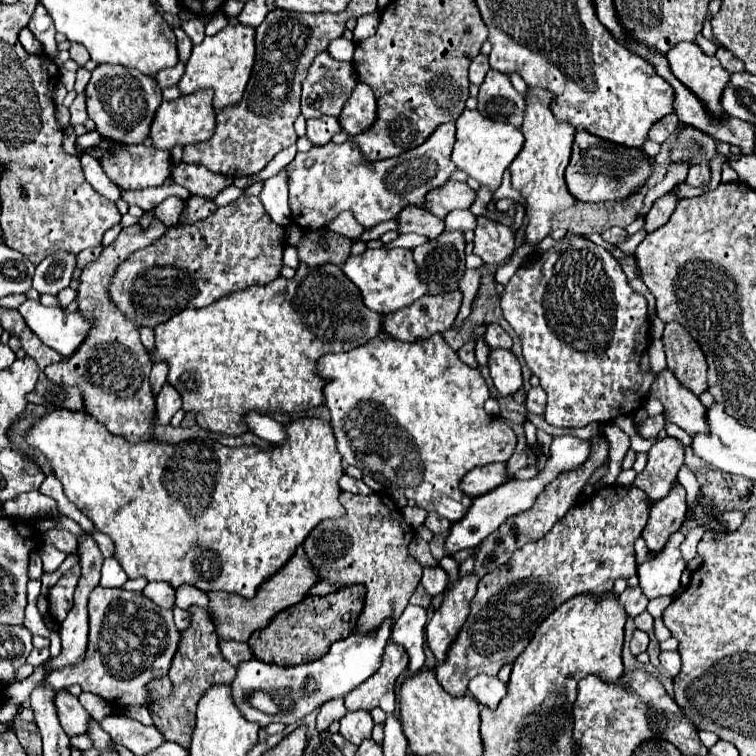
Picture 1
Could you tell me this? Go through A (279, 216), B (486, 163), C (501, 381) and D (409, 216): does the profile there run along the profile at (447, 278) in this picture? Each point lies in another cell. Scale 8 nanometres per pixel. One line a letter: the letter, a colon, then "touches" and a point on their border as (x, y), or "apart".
A: apart
B: apart
C: apart
D: touches (437, 236)

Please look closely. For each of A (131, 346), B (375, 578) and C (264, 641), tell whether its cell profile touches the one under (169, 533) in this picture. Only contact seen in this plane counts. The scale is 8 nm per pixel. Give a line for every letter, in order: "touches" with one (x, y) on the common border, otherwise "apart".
A: touches (110, 431)
B: touches (329, 518)
C: apart

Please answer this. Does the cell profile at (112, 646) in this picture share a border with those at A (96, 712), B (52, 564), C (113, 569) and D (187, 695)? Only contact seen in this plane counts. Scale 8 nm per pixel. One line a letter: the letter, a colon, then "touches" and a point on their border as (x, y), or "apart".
A: touches (101, 697)
B: apart
C: touches (110, 587)
D: touches (174, 653)

